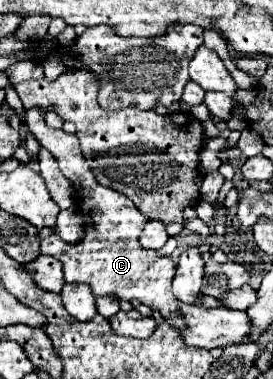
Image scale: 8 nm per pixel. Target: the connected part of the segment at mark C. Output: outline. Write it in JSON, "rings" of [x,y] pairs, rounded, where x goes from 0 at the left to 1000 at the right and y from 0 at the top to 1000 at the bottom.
{"rings":[[[114,282],[92,293],[92,319],[128,367],[187,398],[209,420],[223,456],[260,472],[282,504],[282,541],[311,583],[311,620],[282,641],[238,641],[209,615],[150,636],[150,668],[187,673],[231,694],[231,720],[245,747],[319,747],[341,763],[348,784],[429,784],[429,789],[502,789],[509,799],[575,815],[604,852],[619,852],[648,879],[678,873],[678,847],[656,821],[663,794],[634,778],[634,683],[590,678],[568,657],[524,657],[509,641],[516,599],[538,594],[546,573],[531,573],[473,520],[377,493],[355,483],[341,451],[326,446],[311,414],[289,393],[289,367],[275,356],[245,356],[223,340],[172,335],[158,314],[150,282]]]}

